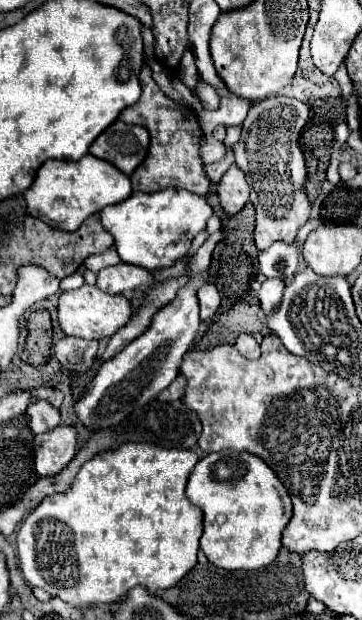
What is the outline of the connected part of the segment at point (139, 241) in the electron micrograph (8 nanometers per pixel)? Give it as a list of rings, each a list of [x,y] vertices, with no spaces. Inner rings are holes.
[[[166,188],[152,194],[134,192],[122,204],[104,208],[100,212],[100,220],[102,226],[112,234],[120,260],[152,272],[182,258],[190,250],[194,236],[206,228],[210,214],[212,208],[204,196],[192,194],[188,190]]]

